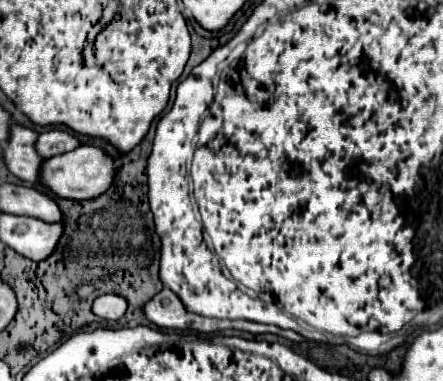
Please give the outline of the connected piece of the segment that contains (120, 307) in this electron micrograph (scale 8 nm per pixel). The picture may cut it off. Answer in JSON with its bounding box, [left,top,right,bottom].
[93,295,127,321]

